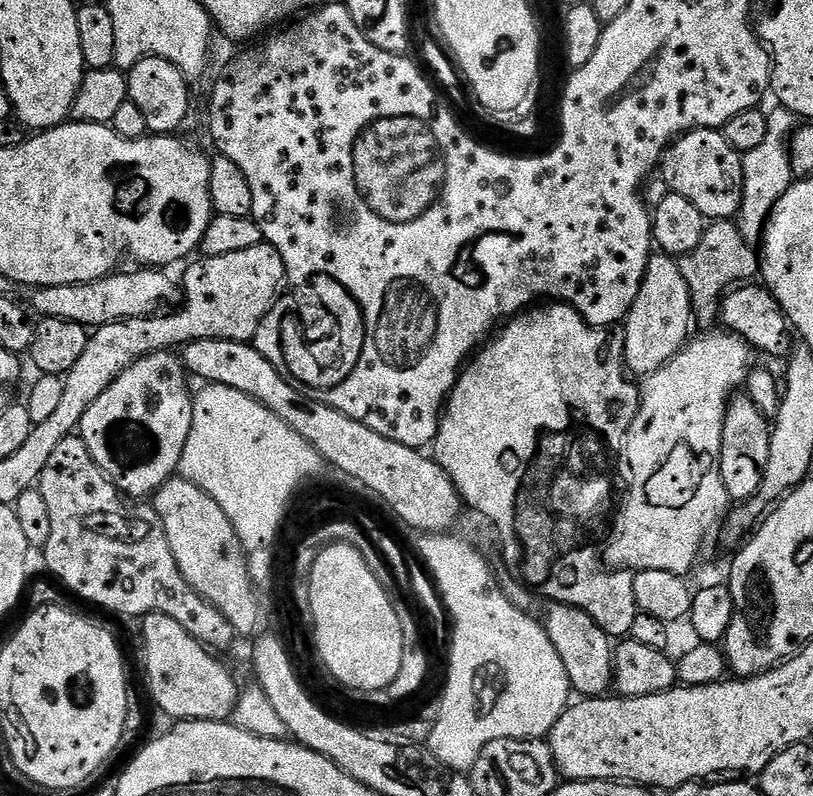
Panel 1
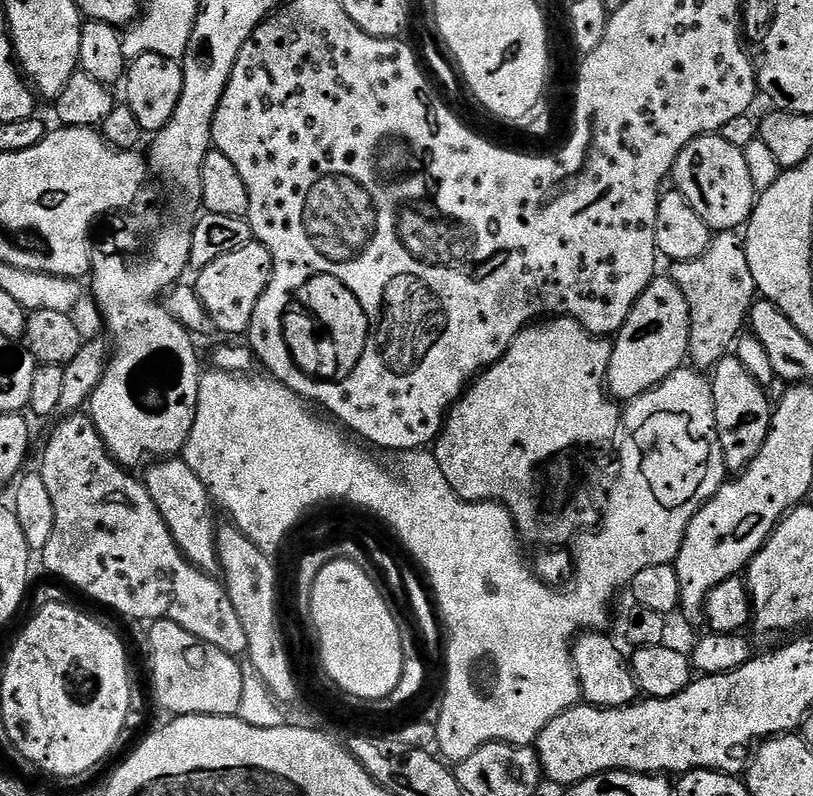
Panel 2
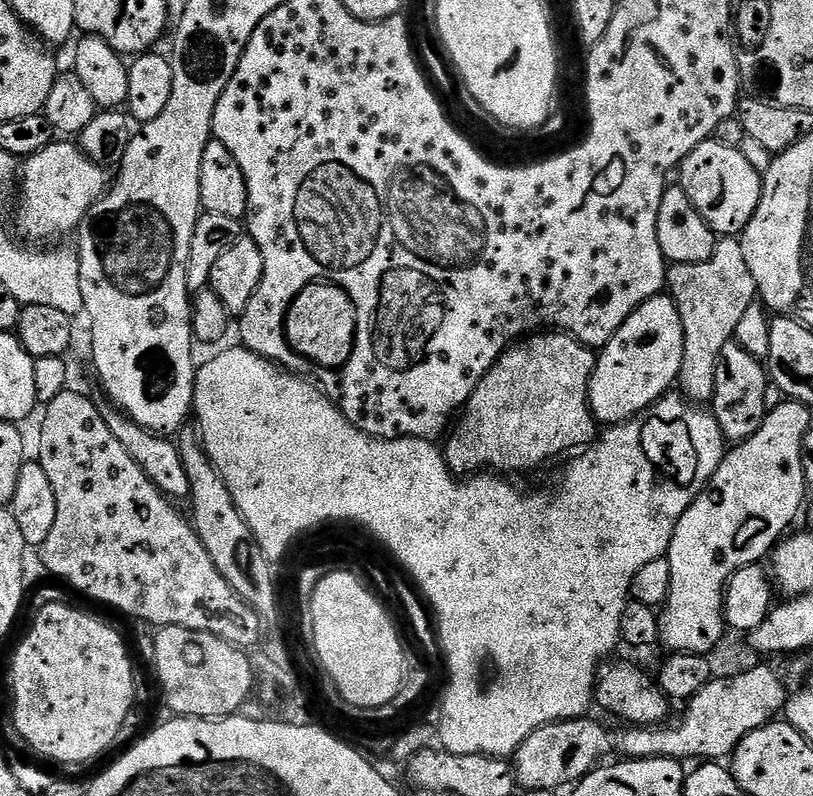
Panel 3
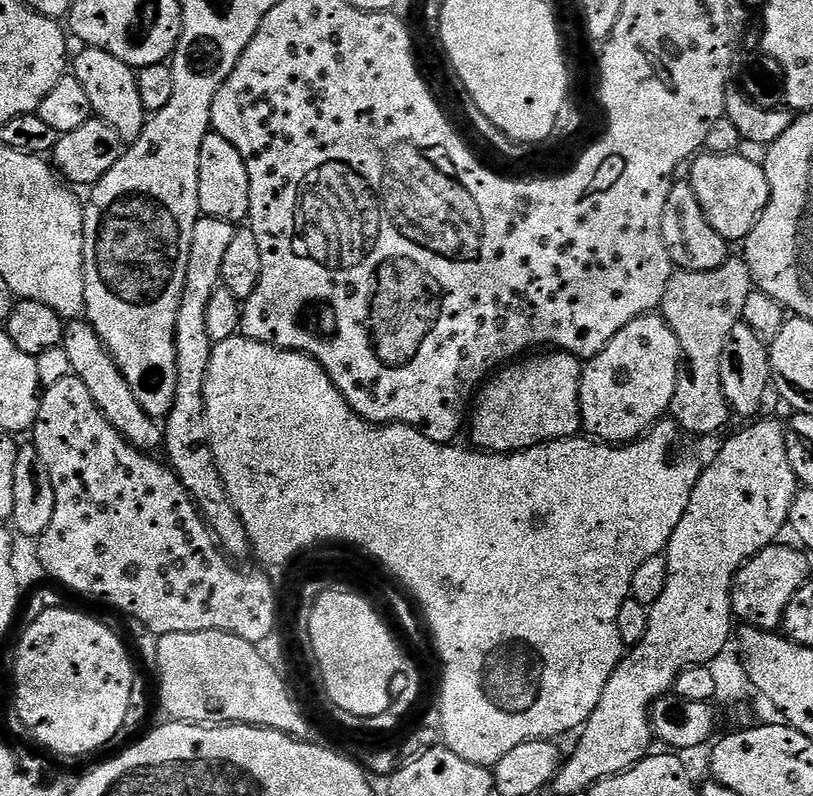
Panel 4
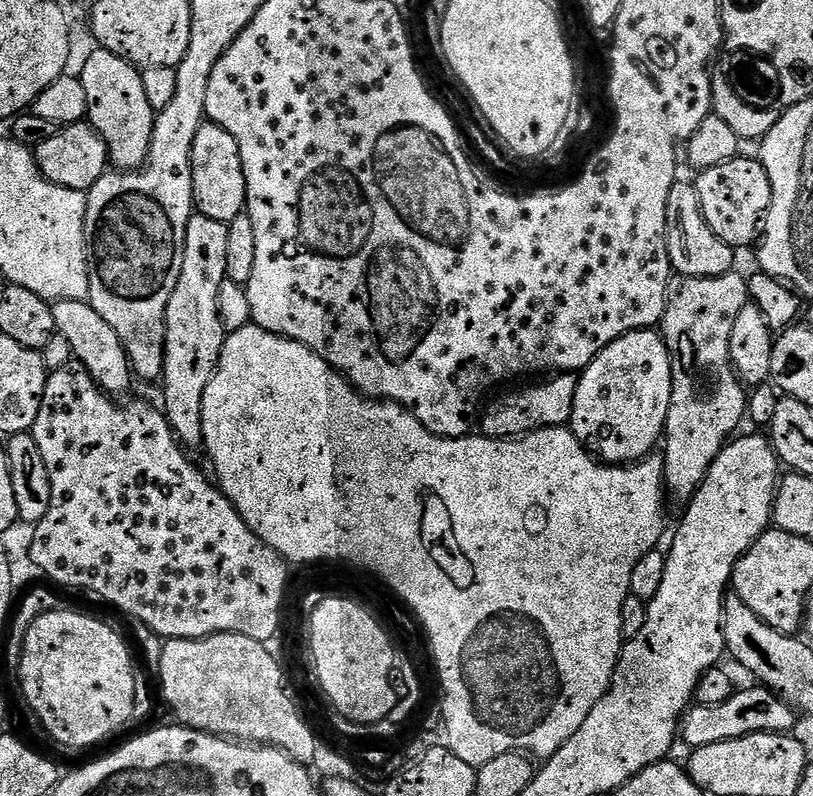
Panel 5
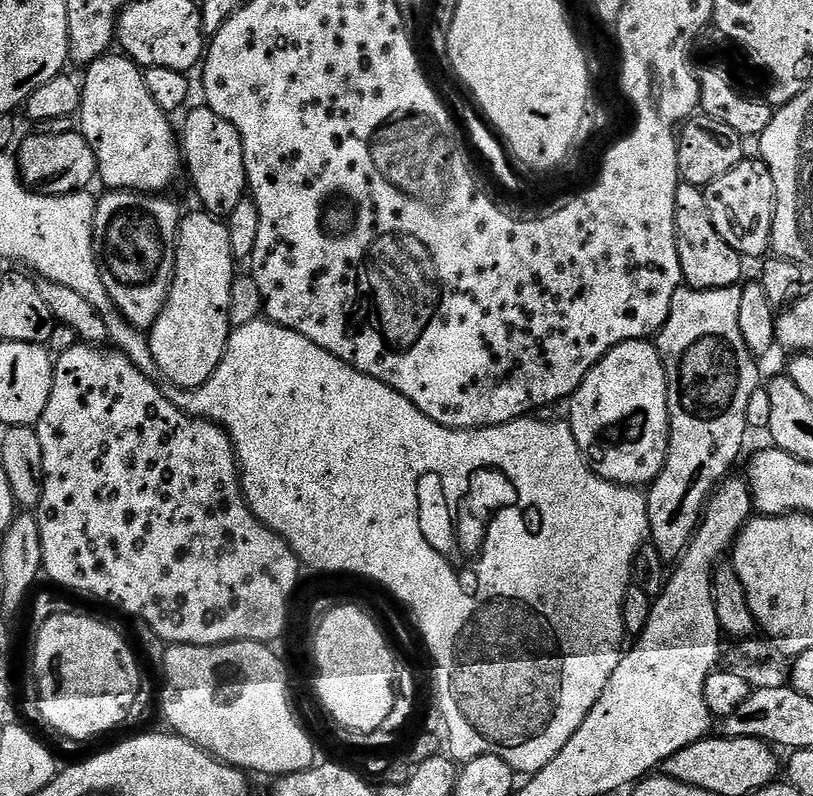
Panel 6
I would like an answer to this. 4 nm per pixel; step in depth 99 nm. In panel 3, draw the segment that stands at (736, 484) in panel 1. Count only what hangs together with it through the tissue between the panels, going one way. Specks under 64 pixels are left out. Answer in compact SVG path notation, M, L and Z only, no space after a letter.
M734 342L722 346L710 411L718 422L725 441L739 442L750 438L750 434L758 434L758 426L762 426L764 417L769 413L766 406L766 386L769 382L765 365L758 358L754 358L754 354L748 354L742 346Z

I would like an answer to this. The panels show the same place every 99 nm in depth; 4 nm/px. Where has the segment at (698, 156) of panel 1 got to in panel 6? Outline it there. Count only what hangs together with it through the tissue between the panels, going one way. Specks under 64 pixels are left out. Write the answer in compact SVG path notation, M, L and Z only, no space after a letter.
M744 160L734 170L722 174L713 184L704 189L706 206L710 206L710 222L714 222L714 230L734 246L734 250L740 256L751 258L751 256L763 257L772 246L772 227L774 226L774 214L776 213L776 191L774 190L774 178L770 170L764 165L763 160Z

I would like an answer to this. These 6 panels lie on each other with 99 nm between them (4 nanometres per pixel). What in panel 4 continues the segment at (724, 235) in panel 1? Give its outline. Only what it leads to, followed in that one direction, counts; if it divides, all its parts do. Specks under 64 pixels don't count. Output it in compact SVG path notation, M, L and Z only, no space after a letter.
M729 258L718 270L673 271L666 286L662 315L680 343L682 363L670 409L671 419L685 433L708 436L730 417L726 394L722 390L722 354L730 330L741 323L746 298L754 291L748 264L742 258Z

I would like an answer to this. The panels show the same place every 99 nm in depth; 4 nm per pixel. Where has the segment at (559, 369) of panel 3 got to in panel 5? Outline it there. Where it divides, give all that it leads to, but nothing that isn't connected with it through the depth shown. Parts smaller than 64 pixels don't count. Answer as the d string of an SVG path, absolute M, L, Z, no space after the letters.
M556 374L551 378L529 383L532 384L529 388L520 388L517 392L512 392L509 396L494 401L492 405L489 403L482 412L482 420L484 416L483 435L497 440L506 440L522 436L525 432L536 432L540 428L565 427L571 421L574 410L576 382L575 375Z

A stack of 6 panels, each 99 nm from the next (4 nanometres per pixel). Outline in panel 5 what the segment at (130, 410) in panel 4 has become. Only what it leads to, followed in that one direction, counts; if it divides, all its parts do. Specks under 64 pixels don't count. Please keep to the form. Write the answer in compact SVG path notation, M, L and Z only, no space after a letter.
M58 300L52 304L56 335L70 342L75 363L94 378L102 392L113 398L124 398L132 388L134 373L128 362L128 355L113 328L94 310L87 300Z

